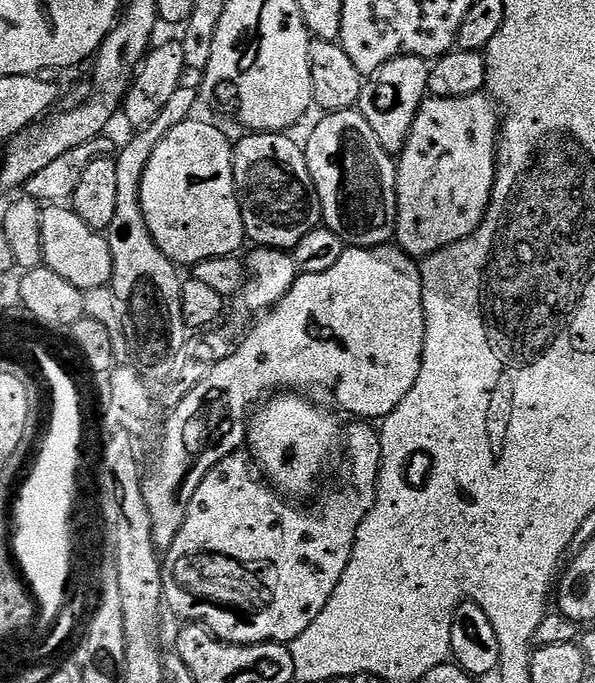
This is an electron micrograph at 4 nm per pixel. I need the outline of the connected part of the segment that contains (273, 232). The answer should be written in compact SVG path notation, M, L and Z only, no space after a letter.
M278 132L244 134L240 141L238 139L235 141L232 149L236 197L240 203L244 234L253 245L261 248L294 249L298 246L298 242L302 242L302 238L306 238L306 234L310 234L310 230L319 228L322 224L320 199L310 178L304 149L288 136L291 135Z

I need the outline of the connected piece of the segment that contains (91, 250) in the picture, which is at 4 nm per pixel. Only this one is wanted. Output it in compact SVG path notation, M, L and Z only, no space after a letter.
M48 206L41 211L43 267L66 278L70 286L78 286L85 293L95 288L107 288L112 283L114 258L110 254L108 238L104 232L96 232L68 206Z

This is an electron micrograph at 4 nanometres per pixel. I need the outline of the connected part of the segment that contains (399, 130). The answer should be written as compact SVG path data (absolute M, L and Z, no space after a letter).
M399 56L378 66L364 81L358 111L370 122L370 130L374 130L378 142L382 142L382 150L389 154L403 152L410 138L416 116L428 96L429 67L429 61L417 56Z

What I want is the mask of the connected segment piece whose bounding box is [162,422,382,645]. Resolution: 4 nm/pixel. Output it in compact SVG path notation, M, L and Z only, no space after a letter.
M352 422L352 425L349 428L347 425L346 428L346 448L347 444L348 472L350 475L356 476L356 488L351 488L350 485L344 484L341 488L330 489L321 498L316 512L312 513L299 512L292 505L295 503L289 502L275 488L265 483L258 475L257 469L254 467L247 451L234 452L231 456L222 458L222 462L215 464L206 474L206 478L202 478L198 490L194 490L194 498L190 498L190 506L186 510L186 518L178 530L178 538L174 538L172 545L163 553L164 598L167 607L172 607L181 616L181 621L204 625L216 639L223 640L225 644L267 644L271 642L274 644L291 645L294 638L305 635L310 622L314 622L314 618L318 618L318 614L324 612L326 602L330 602L330 598L334 594L334 586L338 586L338 581L342 578L342 574L350 562L350 554L356 541L358 526L368 517L368 512L376 501L376 483L378 482L380 459L382 458L379 431L371 423Z

